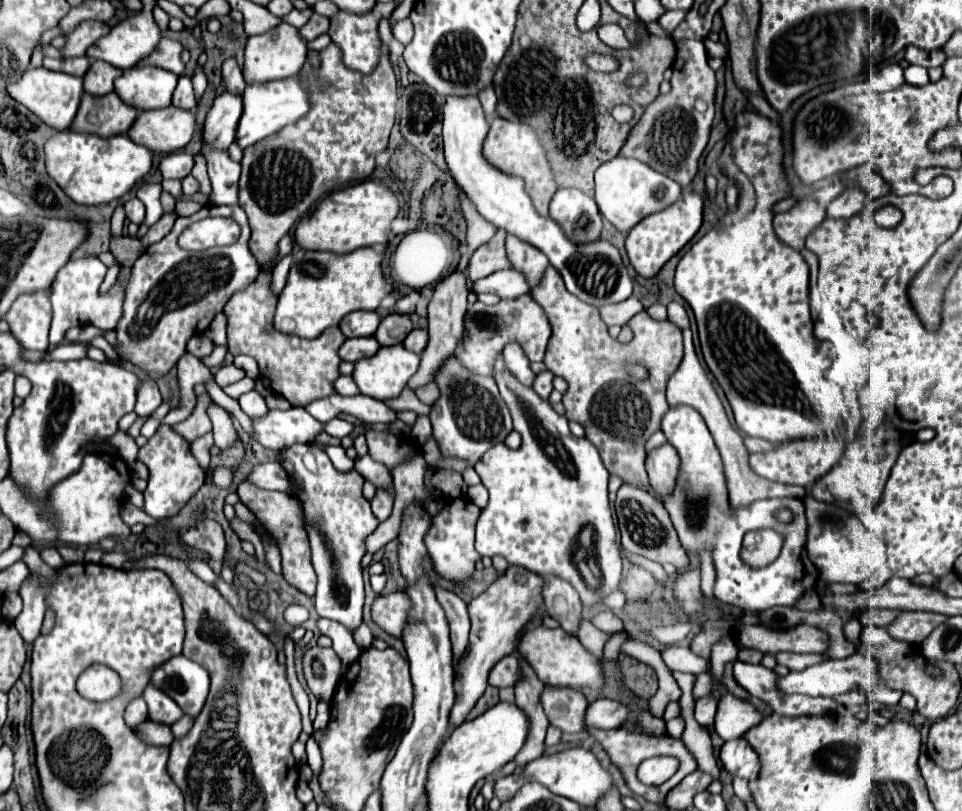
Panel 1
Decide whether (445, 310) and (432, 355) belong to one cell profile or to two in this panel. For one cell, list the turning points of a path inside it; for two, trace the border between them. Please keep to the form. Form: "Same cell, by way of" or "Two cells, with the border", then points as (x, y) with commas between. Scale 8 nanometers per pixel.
Same cell, by way of (440, 333)

